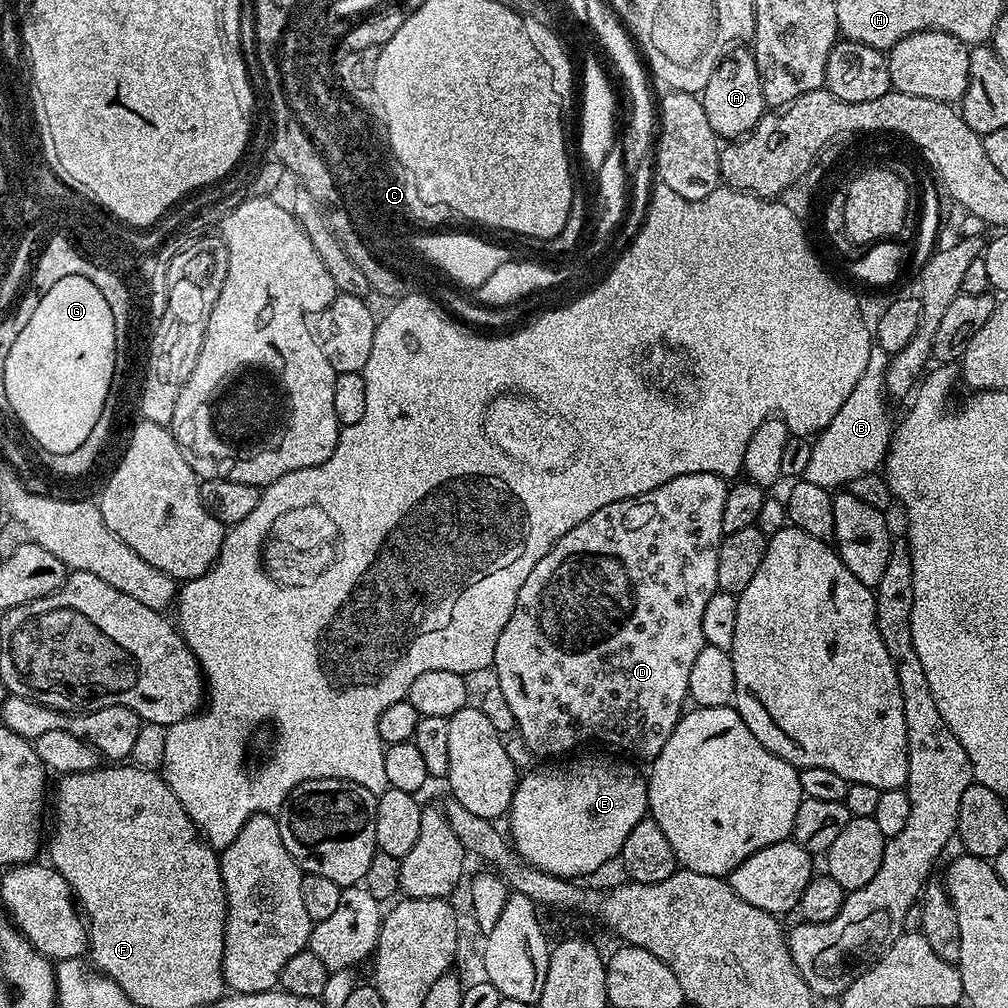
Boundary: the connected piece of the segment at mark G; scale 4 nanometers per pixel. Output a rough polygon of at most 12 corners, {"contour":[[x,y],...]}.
{"contour":[[91,282],[44,300],[6,398],[54,454],[88,436],[112,372]]}

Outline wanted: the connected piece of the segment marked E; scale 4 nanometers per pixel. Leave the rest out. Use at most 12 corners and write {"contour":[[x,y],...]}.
{"contour":[[584,756],[517,779],[516,855],[584,878],[649,815],[634,765]]}

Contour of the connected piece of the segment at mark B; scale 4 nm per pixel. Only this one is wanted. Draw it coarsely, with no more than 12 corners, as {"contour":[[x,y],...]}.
{"contour":[[870,362],[812,440],[803,479],[829,490],[875,473],[888,455],[884,375]]}

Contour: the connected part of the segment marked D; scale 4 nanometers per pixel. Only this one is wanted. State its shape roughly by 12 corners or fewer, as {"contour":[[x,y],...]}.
{"contour":[[725,477],[610,502],[492,668],[534,755],[655,758],[718,590]]}

